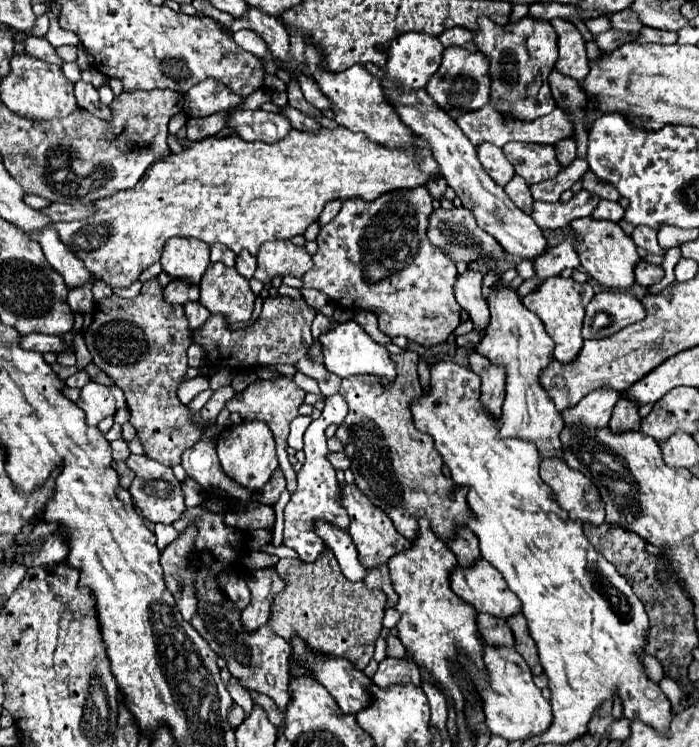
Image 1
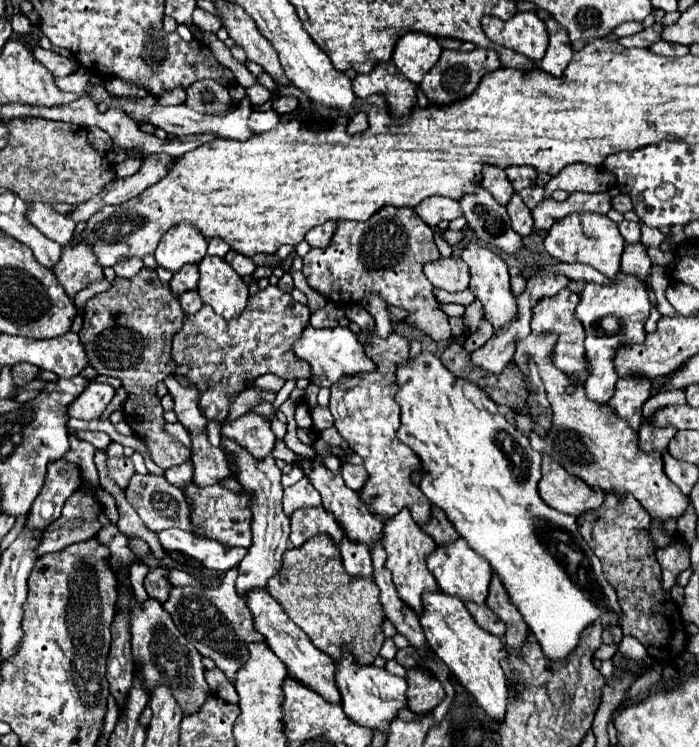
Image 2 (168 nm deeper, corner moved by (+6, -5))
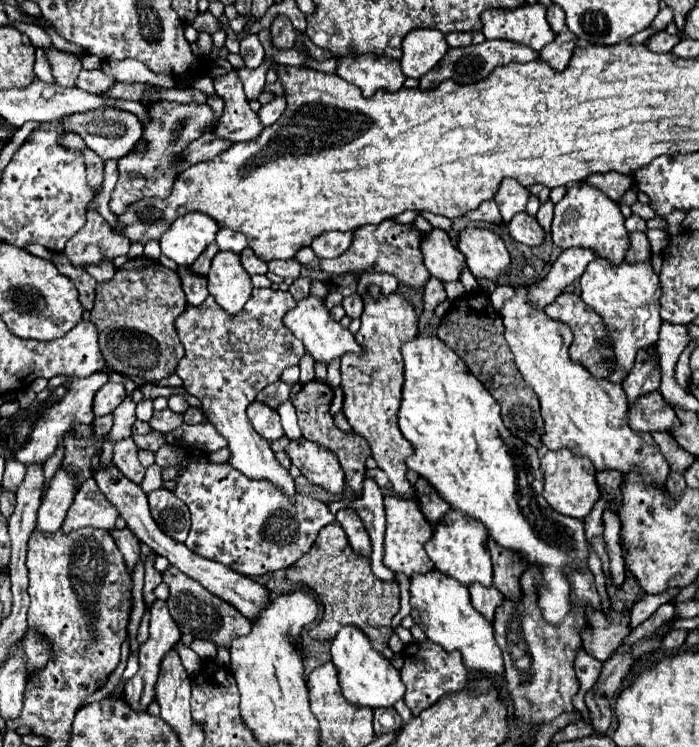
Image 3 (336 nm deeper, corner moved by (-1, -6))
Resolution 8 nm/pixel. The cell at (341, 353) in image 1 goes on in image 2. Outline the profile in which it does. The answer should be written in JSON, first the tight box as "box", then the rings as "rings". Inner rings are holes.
{"box":[293,325,375,387],"rings":[[[307,325],[301,333],[301,339],[297,339],[297,345],[293,345],[293,351],[299,355],[299,359],[311,365],[311,383],[319,387],[331,387],[343,375],[375,371],[375,363],[365,355],[365,347],[359,343],[357,335],[351,333],[347,327],[315,329]]]}

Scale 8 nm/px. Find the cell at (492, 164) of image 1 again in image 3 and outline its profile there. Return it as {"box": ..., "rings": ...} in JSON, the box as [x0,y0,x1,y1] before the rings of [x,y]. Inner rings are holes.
{"box":[494,178,528,224],"rings":[[[504,178],[500,182],[500,186],[498,186],[498,190],[496,190],[494,200],[496,200],[498,208],[500,208],[504,224],[508,224],[516,212],[526,210],[528,190],[520,182],[516,182],[512,178]]]}

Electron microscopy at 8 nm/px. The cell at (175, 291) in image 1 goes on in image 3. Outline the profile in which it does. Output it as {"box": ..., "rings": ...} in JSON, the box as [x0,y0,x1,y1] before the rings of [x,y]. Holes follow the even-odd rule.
{"box":[190,244,218,276],"rings":[[[210,244],[210,246],[208,246],[208,248],[198,256],[198,260],[190,266],[190,270],[192,270],[194,274],[206,276],[208,270],[210,270],[210,262],[212,262],[212,258],[214,258],[216,252],[218,252],[218,246],[216,246],[216,244]]]}

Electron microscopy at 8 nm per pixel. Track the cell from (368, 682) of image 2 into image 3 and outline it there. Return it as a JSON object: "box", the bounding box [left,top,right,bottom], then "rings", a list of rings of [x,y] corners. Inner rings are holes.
{"box":[330,626,406,710],"rings":[[[344,626],[336,634],[336,638],[332,640],[330,654],[338,670],[338,680],[344,698],[350,704],[376,710],[376,708],[392,708],[398,700],[404,698],[406,686],[400,680],[400,672],[380,652],[372,650],[368,638],[356,626]]]}

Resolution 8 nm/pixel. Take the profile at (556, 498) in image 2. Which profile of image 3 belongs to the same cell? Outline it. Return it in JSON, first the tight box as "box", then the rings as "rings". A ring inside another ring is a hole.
{"box":[542,452,600,520],"rings":[[[544,452],[542,454],[542,470],[544,470],[544,498],[546,502],[560,514],[580,518],[584,520],[590,512],[592,506],[600,500],[600,486],[596,482],[596,468],[590,460],[580,460],[578,456],[572,456],[570,452]]]}

